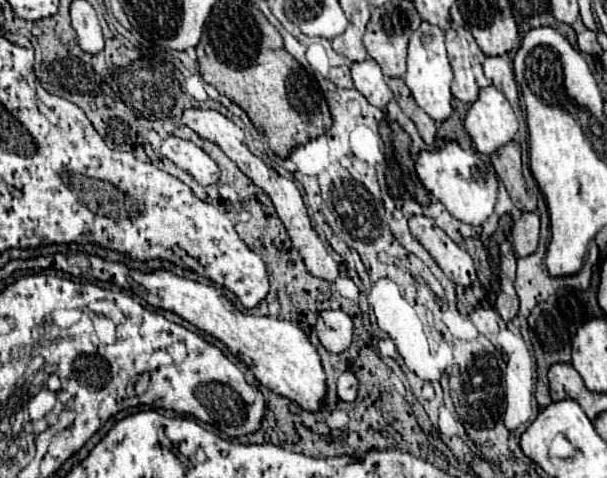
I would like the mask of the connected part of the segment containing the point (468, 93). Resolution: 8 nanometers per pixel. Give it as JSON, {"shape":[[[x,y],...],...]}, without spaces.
{"shape":[[[452,22],[445,33],[445,45],[449,53],[455,79],[451,85],[453,97],[463,103],[475,103],[479,89],[491,85],[483,72],[482,65],[486,56],[467,29]]]}

